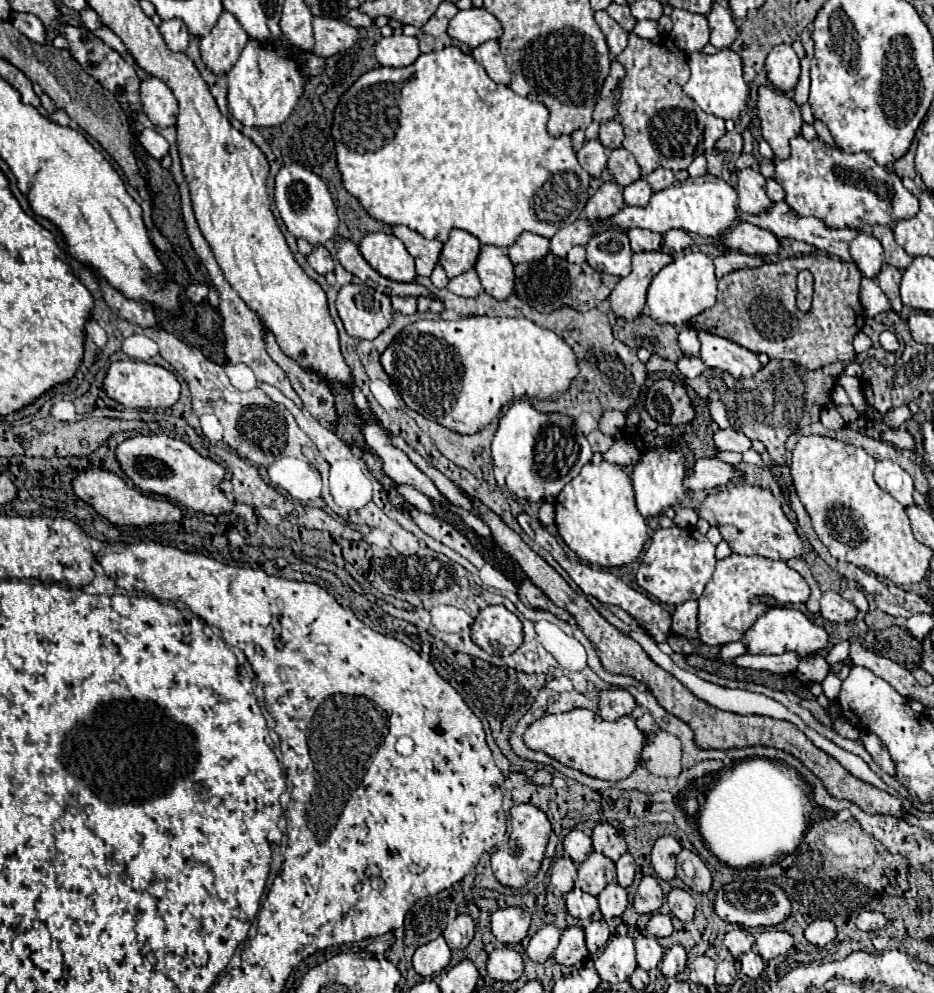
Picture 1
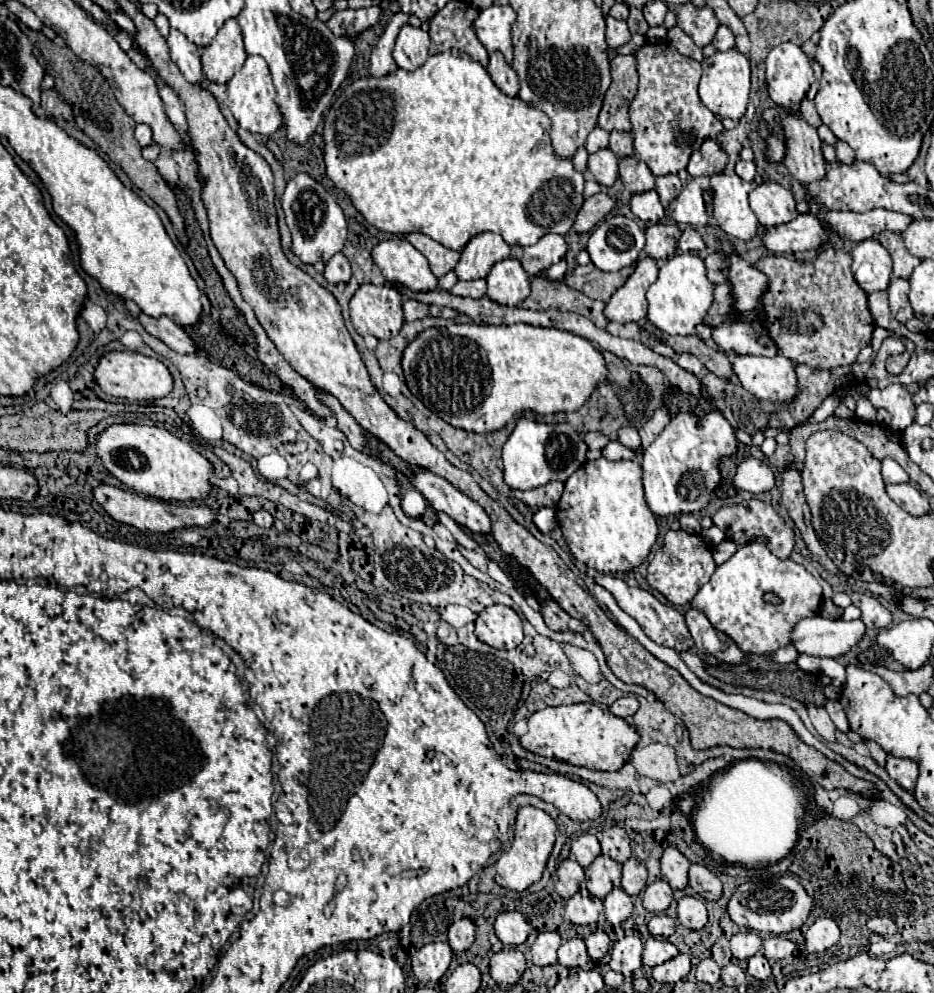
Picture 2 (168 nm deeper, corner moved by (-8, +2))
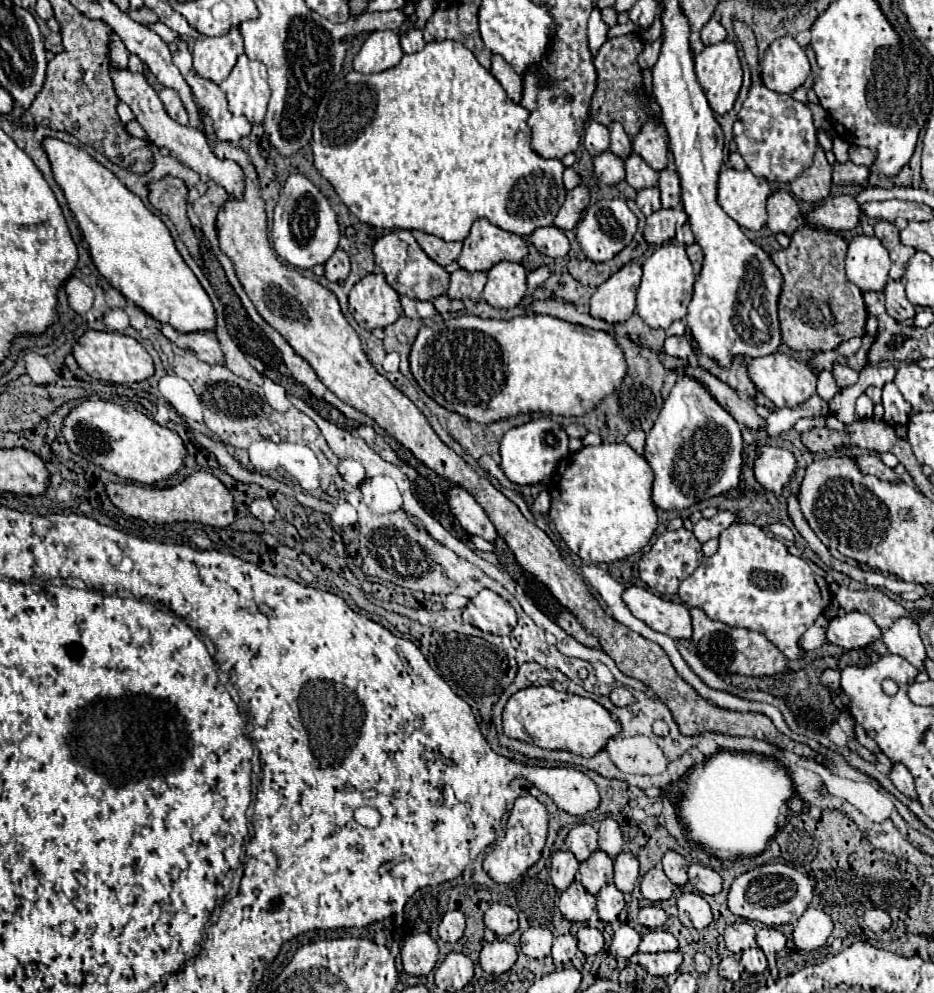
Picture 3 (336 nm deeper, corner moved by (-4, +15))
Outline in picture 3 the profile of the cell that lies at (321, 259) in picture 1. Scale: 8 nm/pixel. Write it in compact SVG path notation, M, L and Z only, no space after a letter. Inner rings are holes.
M337 249L333 257L325 263L325 277L327 281L345 281L349 275L349 257L343 249Z

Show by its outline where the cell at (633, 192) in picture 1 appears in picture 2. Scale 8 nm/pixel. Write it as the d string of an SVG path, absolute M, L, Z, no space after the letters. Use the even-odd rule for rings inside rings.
M647 190L643 194L633 194L631 212L635 216L639 216L643 222L659 222L665 218L665 210L663 210L655 190Z

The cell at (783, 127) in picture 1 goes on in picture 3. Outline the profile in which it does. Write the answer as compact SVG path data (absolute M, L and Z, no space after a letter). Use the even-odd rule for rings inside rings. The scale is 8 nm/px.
M819 147L813 159L813 165L803 171L803 175L799 179L795 179L791 185L791 193L809 203L809 205L817 205L819 201L823 201L829 191L831 191L831 165L825 159L823 149Z

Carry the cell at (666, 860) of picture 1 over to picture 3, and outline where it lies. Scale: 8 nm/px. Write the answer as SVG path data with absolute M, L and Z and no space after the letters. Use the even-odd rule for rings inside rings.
M667 851L665 855L663 855L663 871L665 871L665 875L677 885L677 887L681 887L681 885L685 885L687 883L687 867L689 867L689 863L685 861L685 857L683 855L679 855L679 853L675 853L675 851Z

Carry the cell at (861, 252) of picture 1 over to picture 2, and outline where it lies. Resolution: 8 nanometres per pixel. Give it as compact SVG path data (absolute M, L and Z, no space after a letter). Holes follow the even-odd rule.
M863 240L859 242L853 252L853 274L859 286L871 294L877 290L887 290L891 280L891 256L881 246L879 240Z

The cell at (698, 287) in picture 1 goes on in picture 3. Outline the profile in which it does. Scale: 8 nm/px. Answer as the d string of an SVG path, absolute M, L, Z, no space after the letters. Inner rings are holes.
M667 243L657 249L647 261L643 263L643 277L637 289L637 315L651 327L651 329L669 329L669 325L677 319L685 319L687 305L693 295L695 273L689 263L683 245Z

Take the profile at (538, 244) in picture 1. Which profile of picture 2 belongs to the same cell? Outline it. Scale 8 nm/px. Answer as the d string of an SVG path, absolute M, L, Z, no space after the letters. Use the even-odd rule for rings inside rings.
M545 234L537 244L525 246L521 264L527 274L537 276L541 270L547 270L551 264L559 262L567 252L567 244L559 234Z

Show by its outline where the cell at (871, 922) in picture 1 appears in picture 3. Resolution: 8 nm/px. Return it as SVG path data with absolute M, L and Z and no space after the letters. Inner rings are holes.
M881 909L865 911L863 921L873 933L883 933L883 931L887 931L891 927L891 917L885 911L881 911Z

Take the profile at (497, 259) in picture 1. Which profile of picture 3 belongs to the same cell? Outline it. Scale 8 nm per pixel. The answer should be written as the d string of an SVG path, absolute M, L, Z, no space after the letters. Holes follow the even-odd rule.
M501 261L487 273L483 299L495 309L513 309L527 293L525 269L519 263Z

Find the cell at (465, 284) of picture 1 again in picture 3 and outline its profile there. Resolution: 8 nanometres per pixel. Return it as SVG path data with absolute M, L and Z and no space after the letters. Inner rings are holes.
M459 269L459 271L451 273L451 283L449 283L447 295L451 299L479 301L485 283L487 283L487 275L485 273L471 273L471 271Z

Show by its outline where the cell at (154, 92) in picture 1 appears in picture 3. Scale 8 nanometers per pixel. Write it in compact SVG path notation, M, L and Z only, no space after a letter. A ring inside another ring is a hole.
M167 87L161 89L159 99L161 99L161 103L165 105L165 109L167 109L167 113L169 113L171 119L175 119L175 121L181 123L181 125L187 125L187 123L189 123L187 111L185 111L185 107L183 107L179 95L177 95L173 89L167 89Z

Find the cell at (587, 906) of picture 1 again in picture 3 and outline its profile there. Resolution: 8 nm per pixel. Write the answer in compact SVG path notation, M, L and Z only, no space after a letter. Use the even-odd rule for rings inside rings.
M573 881L559 897L559 911L573 923L585 923L595 913L595 897L585 891L581 881Z

